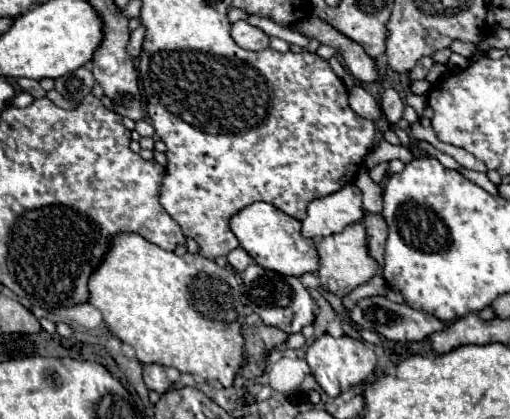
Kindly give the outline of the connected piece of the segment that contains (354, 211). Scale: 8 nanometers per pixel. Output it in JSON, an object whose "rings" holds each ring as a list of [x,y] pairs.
{"rings":[[[348,184],[342,190],[308,204],[308,216],[302,222],[302,234],[306,238],[326,238],[334,232],[342,232],[348,224],[362,220],[362,192],[356,184]]]}

